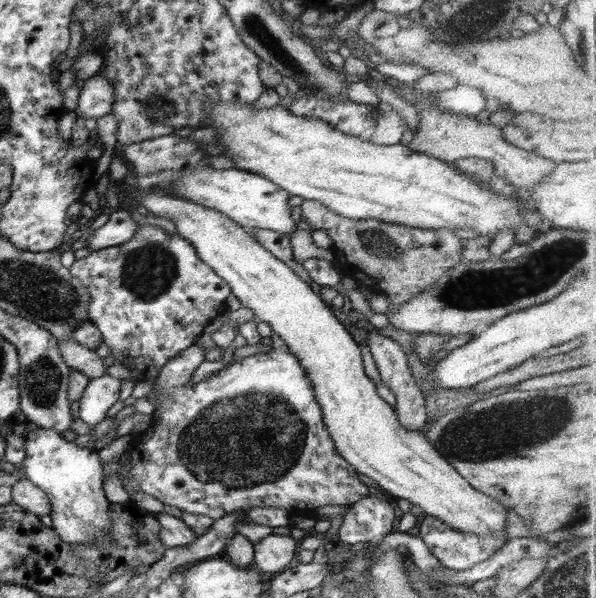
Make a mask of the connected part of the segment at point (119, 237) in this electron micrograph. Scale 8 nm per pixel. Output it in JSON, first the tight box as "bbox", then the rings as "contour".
{"bbox":[83,208,138,251],"contour":[[[119,208],[110,211],[110,219],[107,223],[83,237],[89,241],[86,247],[96,251],[131,240],[137,232],[137,227],[138,222],[133,220],[131,214]]]}

